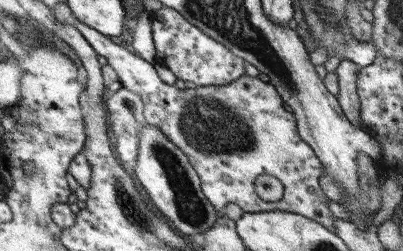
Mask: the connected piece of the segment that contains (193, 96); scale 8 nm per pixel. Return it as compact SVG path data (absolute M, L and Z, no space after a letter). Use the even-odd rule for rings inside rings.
M74 16L69 22L74 23L98 55L107 59L121 86L141 97L147 124L160 128L168 140L187 156L199 180L202 180L206 198L217 211L224 211L228 204L237 203L244 212L300 213L336 232L334 216L332 212L328 214L328 206L324 202L326 196L318 184L318 178L322 176L321 160L318 160L318 154L307 141L300 140L296 132L296 120L284 110L282 94L272 83L262 82L257 77L242 76L232 84L178 90L176 86L160 80L150 61L114 44L108 40L109 37L74 19ZM152 92L154 106L147 106ZM260 174L280 180L284 187L282 199L268 202L258 197L254 192L254 180Z

